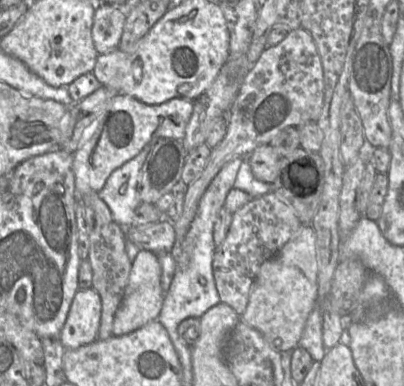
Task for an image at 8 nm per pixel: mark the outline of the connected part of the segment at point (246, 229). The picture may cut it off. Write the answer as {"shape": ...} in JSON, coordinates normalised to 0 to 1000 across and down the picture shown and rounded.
{"shape":[[[678,497],[626,513],[579,554],[552,630],[535,642],[527,710],[547,785],[567,790],[597,819],[614,790],[636,707],[658,674],[676,666],[743,593],[730,544]]]}

